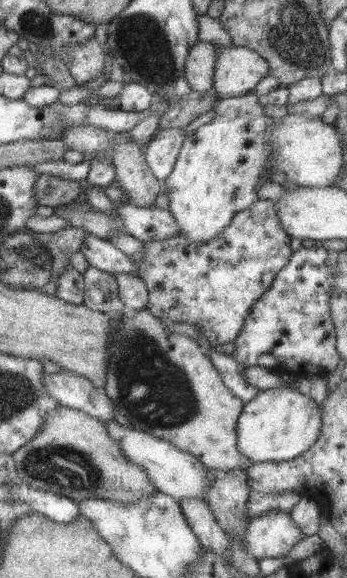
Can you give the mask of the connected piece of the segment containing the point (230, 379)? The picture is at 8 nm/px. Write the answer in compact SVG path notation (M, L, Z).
M211 346L211 352L206 352L211 364L216 368L225 388L239 398L243 404L252 400L260 393L258 388L250 385L243 376L245 366L238 362L231 355L218 353L216 347Z

